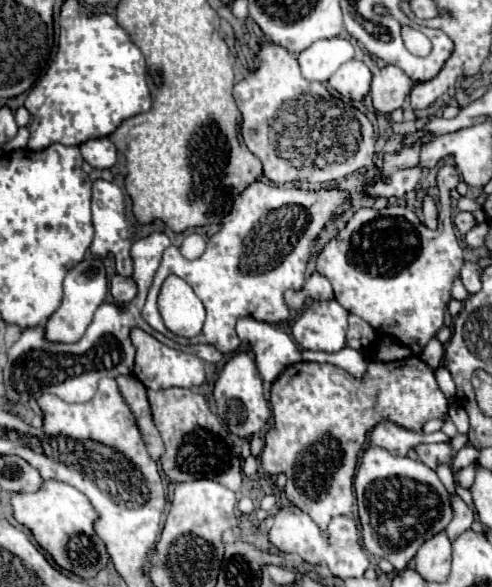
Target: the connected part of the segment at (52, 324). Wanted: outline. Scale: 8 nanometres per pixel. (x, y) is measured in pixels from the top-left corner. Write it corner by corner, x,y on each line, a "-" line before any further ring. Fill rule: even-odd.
88,255
84,261
74,265
66,279
64,279
64,299
62,305
56,309
56,313
48,319
46,323
46,337
50,341
60,341
60,343
76,343
88,325
92,323
94,311
104,303
108,295
108,279
106,279
106,269
100,257

